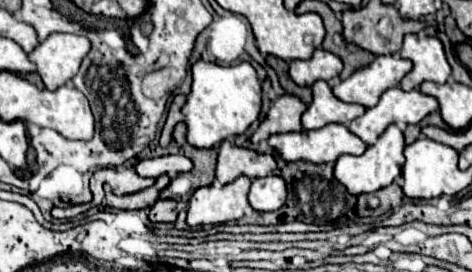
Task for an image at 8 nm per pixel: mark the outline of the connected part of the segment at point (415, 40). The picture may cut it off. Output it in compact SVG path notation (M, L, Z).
M406 34L400 56L412 60L414 64L414 68L400 82L402 90L414 90L426 80L444 84L450 78L450 64L444 56L442 42L434 36Z

